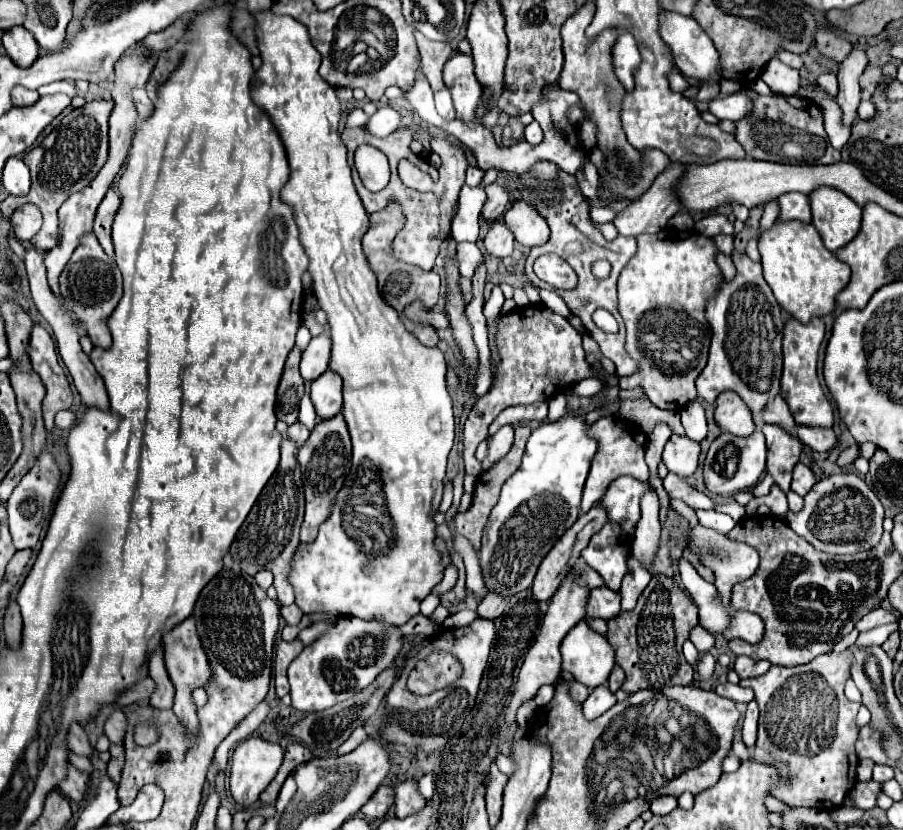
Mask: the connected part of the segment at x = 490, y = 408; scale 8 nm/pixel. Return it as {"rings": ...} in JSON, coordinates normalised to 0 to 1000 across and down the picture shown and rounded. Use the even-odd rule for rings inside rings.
{"rings":[[[587,366],[585,371],[576,371],[569,378],[574,378],[576,383],[554,381],[551,388],[549,414],[556,429],[551,455],[545,470],[529,480],[514,511],[514,559],[518,573],[529,573],[534,569],[534,559],[527,554],[525,545],[529,535],[538,530],[538,516],[558,492],[607,482],[631,463],[640,463],[647,455],[660,453],[660,448],[647,431],[642,400],[633,395],[627,383],[614,378],[602,366]]]}

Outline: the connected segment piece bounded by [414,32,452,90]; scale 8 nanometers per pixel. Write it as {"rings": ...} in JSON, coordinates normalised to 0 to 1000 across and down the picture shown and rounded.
{"rings":[[[458,39],[458,43],[461,43],[463,63],[467,67],[467,87],[474,94],[478,108],[487,108],[492,104],[489,82],[492,82],[492,75],[496,75],[496,70],[501,67],[501,58],[496,51],[474,48],[465,39]]]}

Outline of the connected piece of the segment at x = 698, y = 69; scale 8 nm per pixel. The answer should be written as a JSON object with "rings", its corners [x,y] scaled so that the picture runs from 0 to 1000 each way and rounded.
{"rings":[[[733,14],[731,17],[731,43],[733,48],[742,55],[744,67],[746,67],[746,77],[751,80],[751,84],[773,99],[800,99],[800,89],[797,89],[797,67],[788,53],[788,48],[784,46],[784,41],[777,36],[777,31],[769,24],[769,22],[757,22],[753,17],[742,17],[742,14]]]}

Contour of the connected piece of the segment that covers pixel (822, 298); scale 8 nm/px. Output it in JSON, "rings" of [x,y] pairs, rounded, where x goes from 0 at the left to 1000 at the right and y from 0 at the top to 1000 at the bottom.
{"rings":[[[859,267],[839,287],[844,308],[846,337],[855,347],[864,369],[888,390],[899,383],[919,378],[926,369],[926,357],[941,340],[941,320],[930,316],[910,292],[906,277],[890,267]]]}

